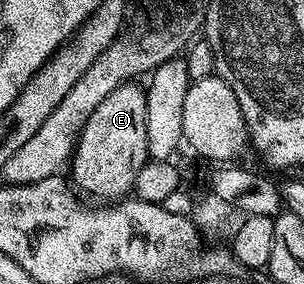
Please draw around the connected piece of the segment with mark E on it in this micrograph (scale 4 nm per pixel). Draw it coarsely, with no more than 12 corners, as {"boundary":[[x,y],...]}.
{"boundary":[[123,82],[77,134],[73,187],[131,195],[146,163],[146,88]]}

